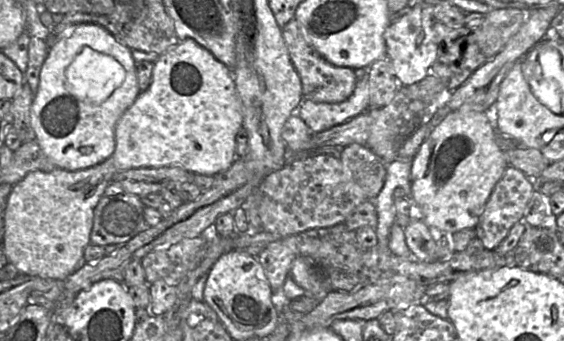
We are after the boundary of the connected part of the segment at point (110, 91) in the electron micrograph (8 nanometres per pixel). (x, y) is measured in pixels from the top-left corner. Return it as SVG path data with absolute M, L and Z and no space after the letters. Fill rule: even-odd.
M82 23L55 35L55 43L48 51L40 72L38 90L32 100L31 124L39 146L58 169L87 169L113 155L117 122L141 92L136 69L131 49L120 44L100 25Z

